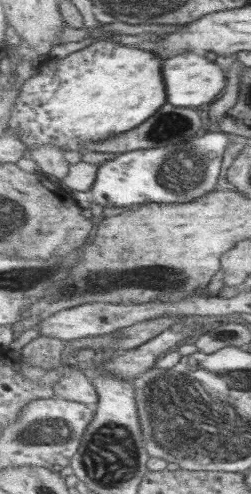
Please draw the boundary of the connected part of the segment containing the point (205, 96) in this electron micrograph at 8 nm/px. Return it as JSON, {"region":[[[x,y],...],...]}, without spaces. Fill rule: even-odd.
{"region":[[[199,52],[180,53],[176,58],[166,60],[166,88],[170,94],[170,104],[174,106],[202,106],[210,104],[226,86],[227,73],[213,59]]]}

